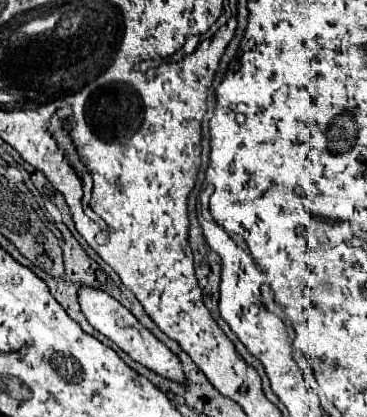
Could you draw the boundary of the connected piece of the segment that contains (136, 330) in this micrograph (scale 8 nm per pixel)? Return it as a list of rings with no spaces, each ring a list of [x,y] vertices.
[[[81,285],[79,293],[77,293],[77,301],[81,305],[83,315],[87,317],[87,321],[93,325],[93,329],[97,329],[101,335],[105,335],[107,339],[111,339],[119,349],[123,349],[133,361],[153,369],[155,373],[173,379],[173,381],[181,381],[183,373],[181,373],[181,363],[177,359],[177,355],[165,347],[151,331],[147,331],[145,327],[141,327],[141,323],[137,323],[137,319],[133,319],[133,313],[123,307],[117,299],[113,299],[109,293],[99,291],[95,287],[89,285]]]

